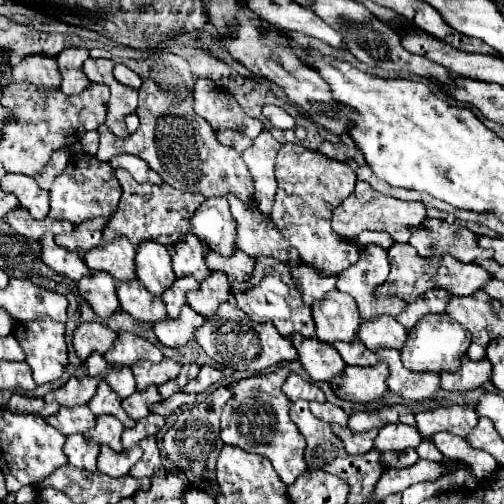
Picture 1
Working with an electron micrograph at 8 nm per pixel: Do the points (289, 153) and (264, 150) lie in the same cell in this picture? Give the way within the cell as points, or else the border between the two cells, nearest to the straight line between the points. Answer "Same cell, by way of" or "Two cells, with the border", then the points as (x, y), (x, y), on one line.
Two cells, with the border (269, 217), (277, 192), (275, 157), (281, 145)

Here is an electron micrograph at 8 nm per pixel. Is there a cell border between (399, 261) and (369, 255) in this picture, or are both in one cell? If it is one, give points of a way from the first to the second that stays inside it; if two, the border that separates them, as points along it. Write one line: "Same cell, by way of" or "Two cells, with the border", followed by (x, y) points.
Two cells, with the border (386, 275), (390, 271), (390, 263), (388, 260), (387, 249)

